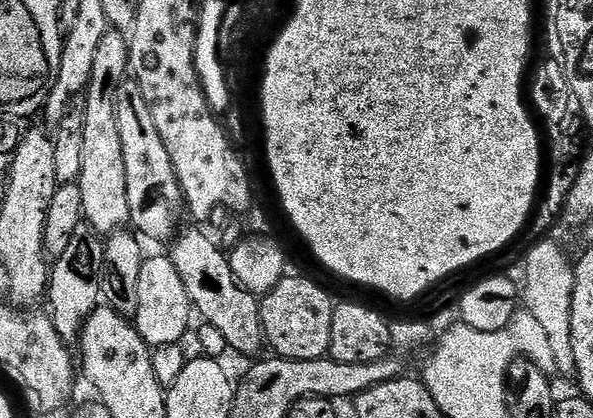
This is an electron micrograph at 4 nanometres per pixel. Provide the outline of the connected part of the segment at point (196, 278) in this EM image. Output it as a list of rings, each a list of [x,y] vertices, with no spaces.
[[[187,228],[172,241],[171,259],[175,270],[179,270],[179,278],[183,278],[183,286],[187,286],[190,305],[204,323],[216,326],[223,333],[230,348],[247,357],[256,357],[256,352],[263,348],[258,297],[243,288],[235,274],[231,274],[229,257],[212,235],[204,236],[197,228]]]

